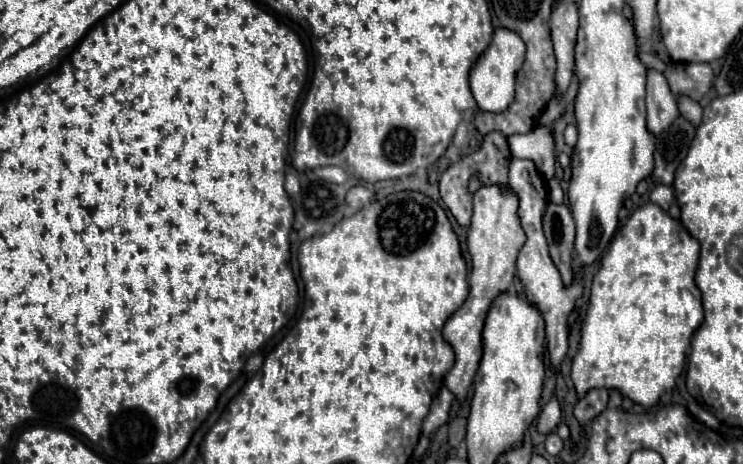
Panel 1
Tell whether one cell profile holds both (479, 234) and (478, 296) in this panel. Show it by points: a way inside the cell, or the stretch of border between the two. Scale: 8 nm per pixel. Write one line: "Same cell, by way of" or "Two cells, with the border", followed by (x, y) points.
Same cell, by way of (485, 262)

